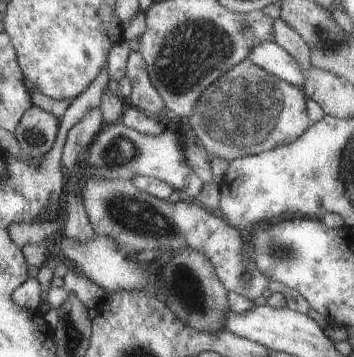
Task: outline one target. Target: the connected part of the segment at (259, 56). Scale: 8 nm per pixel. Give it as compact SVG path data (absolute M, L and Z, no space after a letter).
M274 41L255 44L249 50L247 59L265 71L302 89L305 73L303 73L301 66Z

